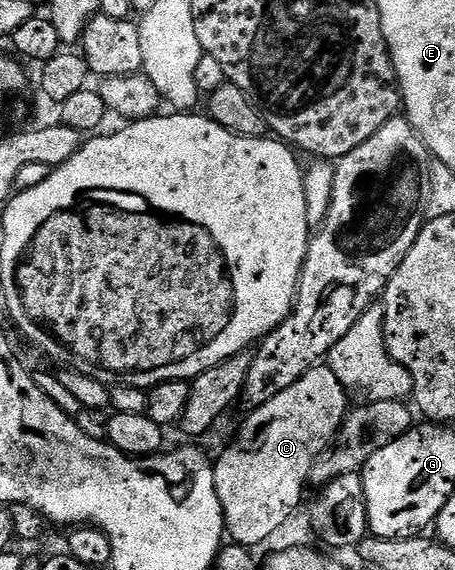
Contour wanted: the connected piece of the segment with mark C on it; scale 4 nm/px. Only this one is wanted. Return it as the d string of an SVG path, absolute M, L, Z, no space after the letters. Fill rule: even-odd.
M317 366L302 374L294 386L282 390L282 394L274 394L270 402L247 413L248 421L241 426L232 445L214 460L214 482L218 490L218 502L222 506L224 526L227 535L237 545L255 549L255 544L270 539L295 514L300 495L304 492L304 483L309 483L318 454L326 450L336 431L344 425L344 418L350 411L348 397L349 393L331 370L327 366Z

